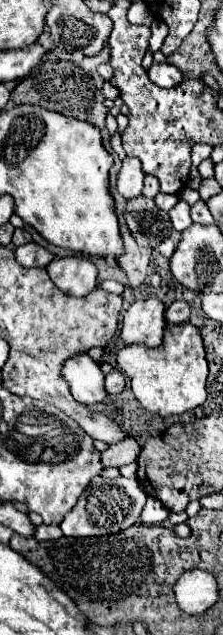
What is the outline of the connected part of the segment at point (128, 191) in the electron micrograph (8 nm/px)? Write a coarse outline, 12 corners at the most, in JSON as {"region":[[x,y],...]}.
{"region":[[125,157],[117,191],[135,199],[143,191],[145,173],[137,157]]}

